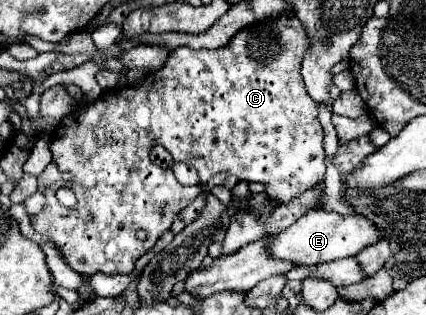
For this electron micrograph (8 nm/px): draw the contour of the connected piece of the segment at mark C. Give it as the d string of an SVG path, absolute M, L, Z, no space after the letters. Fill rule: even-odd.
M282 16L244 28L224 48L192 50L182 46L170 52L166 64L154 74L148 74L138 88L124 86L120 90L106 90L92 104L78 106L62 118L50 142L56 168L74 174L70 190L76 194L76 206L62 206L54 196L52 184L44 190L44 210L30 216L32 228L52 240L62 252L64 262L84 276L94 272L130 274L136 260L170 230L180 210L200 194L200 186L182 186L174 178L172 168L156 166L150 160L150 150L156 144L164 146L174 162L192 164L202 182L218 172L230 172L240 180L266 184L266 194L284 204L316 186L324 180L326 154L322 148L324 130L318 120L318 104L306 94L300 74L300 62L308 46L310 40L302 22L296 16ZM138 230L148 234L144 242L136 238Z

